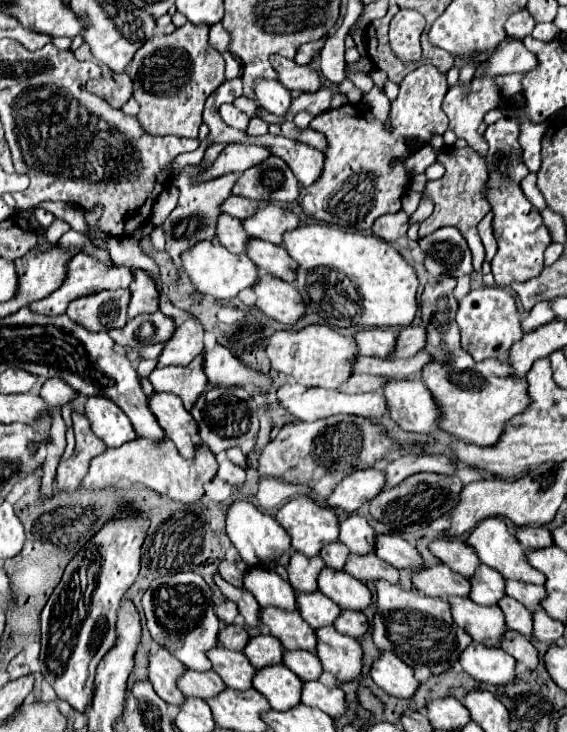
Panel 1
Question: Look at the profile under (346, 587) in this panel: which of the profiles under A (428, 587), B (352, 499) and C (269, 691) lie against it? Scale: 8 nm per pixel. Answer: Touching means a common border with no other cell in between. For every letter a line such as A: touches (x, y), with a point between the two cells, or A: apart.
A: apart
B: apart
C: apart

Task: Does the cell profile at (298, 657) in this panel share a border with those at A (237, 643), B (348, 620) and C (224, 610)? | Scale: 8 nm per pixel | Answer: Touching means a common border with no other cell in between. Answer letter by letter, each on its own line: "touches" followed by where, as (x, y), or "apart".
A: apart
B: apart
C: apart

